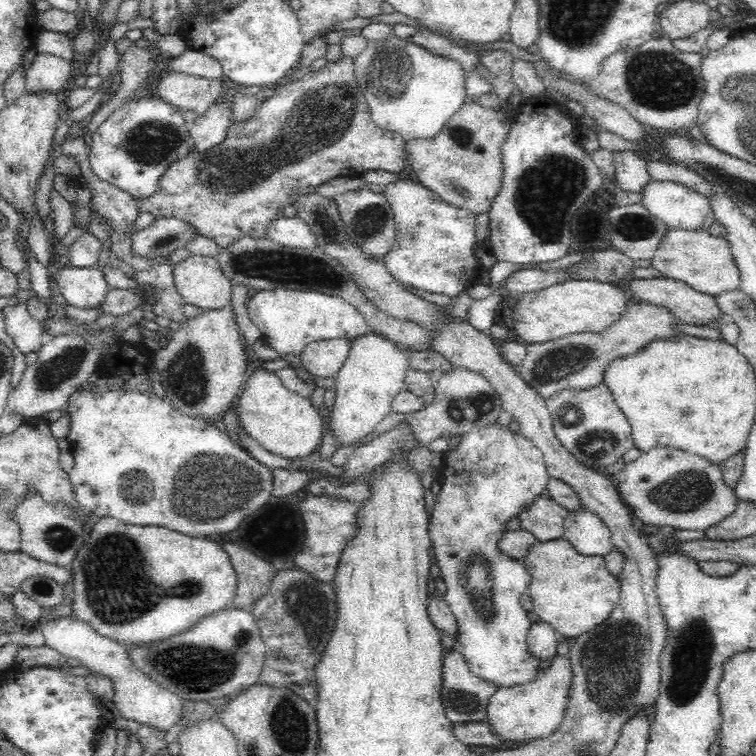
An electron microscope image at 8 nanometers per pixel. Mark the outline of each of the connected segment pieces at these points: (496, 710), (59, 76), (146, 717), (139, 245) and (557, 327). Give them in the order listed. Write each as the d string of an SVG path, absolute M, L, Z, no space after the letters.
M568 655L554 656L543 673L533 682L515 687L500 687L490 698L486 722L492 733L507 741L529 743L554 732L563 721L568 694L571 692L572 665Z
M36 56L25 74L25 90L29 93L51 92L63 96L71 79L70 62L56 56Z
M74 617L46 621L42 626L42 633L48 647L57 650L66 658L80 660L86 668L100 672L112 680L116 690L114 703L122 718L167 731L180 718L182 700L134 666L126 654L125 644L96 633L92 627Z
M176 218L154 219L153 223L130 236L134 257L157 259L166 257L177 248L196 238L196 229Z
M568 280L553 286L524 294L506 295L517 300L517 307L513 310L514 328L518 336L530 342L540 344L578 333L603 333L612 323L625 313L628 306L626 293L615 285L597 282L596 280Z

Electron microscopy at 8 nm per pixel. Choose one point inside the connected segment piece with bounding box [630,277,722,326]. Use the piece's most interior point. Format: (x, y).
(692, 307)

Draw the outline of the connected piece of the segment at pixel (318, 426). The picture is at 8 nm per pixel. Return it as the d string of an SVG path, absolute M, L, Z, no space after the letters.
M260 367L243 384L236 413L240 428L266 450L284 458L304 458L318 450L327 425L324 414L306 397L289 391L278 377Z

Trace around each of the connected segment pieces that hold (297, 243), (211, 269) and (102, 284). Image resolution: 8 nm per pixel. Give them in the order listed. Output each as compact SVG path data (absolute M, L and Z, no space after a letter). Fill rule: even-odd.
M278 217L265 231L268 238L278 244L297 249L314 250L317 236L306 222L297 217Z
M189 254L182 262L175 264L173 284L185 303L199 306L201 309L220 309L230 303L232 282L223 274L216 257Z
M94 266L60 269L56 279L63 297L74 308L98 307L110 290L105 274Z

